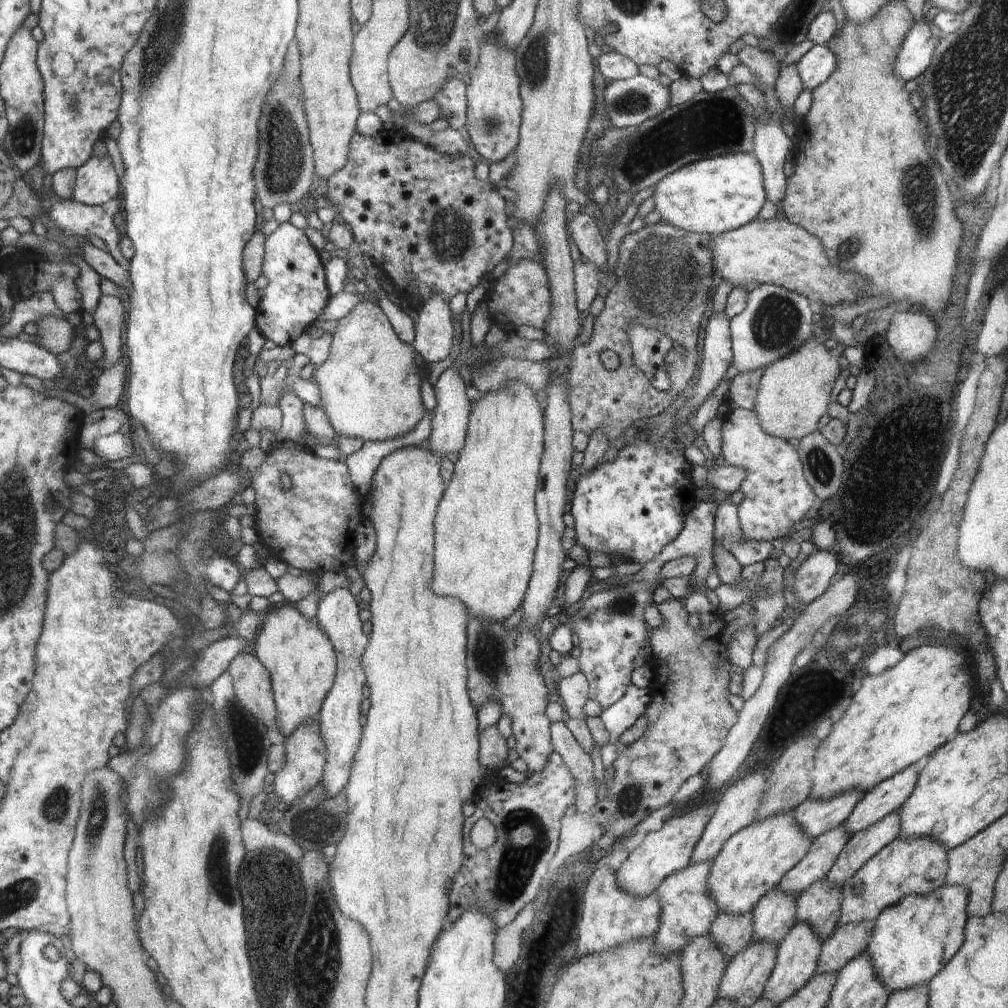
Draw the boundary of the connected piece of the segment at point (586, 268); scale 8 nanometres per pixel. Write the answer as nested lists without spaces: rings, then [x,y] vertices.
[[[590,261],[576,262],[574,275],[577,309],[585,315],[589,313],[592,300],[598,295],[598,288],[600,288],[600,283],[603,281],[602,272]]]

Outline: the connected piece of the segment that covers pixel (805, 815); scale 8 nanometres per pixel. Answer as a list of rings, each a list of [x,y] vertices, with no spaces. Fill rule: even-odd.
[[[850,789],[829,799],[808,797],[793,810],[793,815],[814,840],[818,835],[842,825],[854,812],[863,796],[864,792],[860,789]]]

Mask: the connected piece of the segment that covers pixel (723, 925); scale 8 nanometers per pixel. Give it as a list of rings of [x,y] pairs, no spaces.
[[[720,911],[712,921],[708,936],[733,958],[753,940],[753,911],[746,914]]]

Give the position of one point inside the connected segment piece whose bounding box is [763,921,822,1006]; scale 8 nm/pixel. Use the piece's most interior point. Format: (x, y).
(798, 952)

